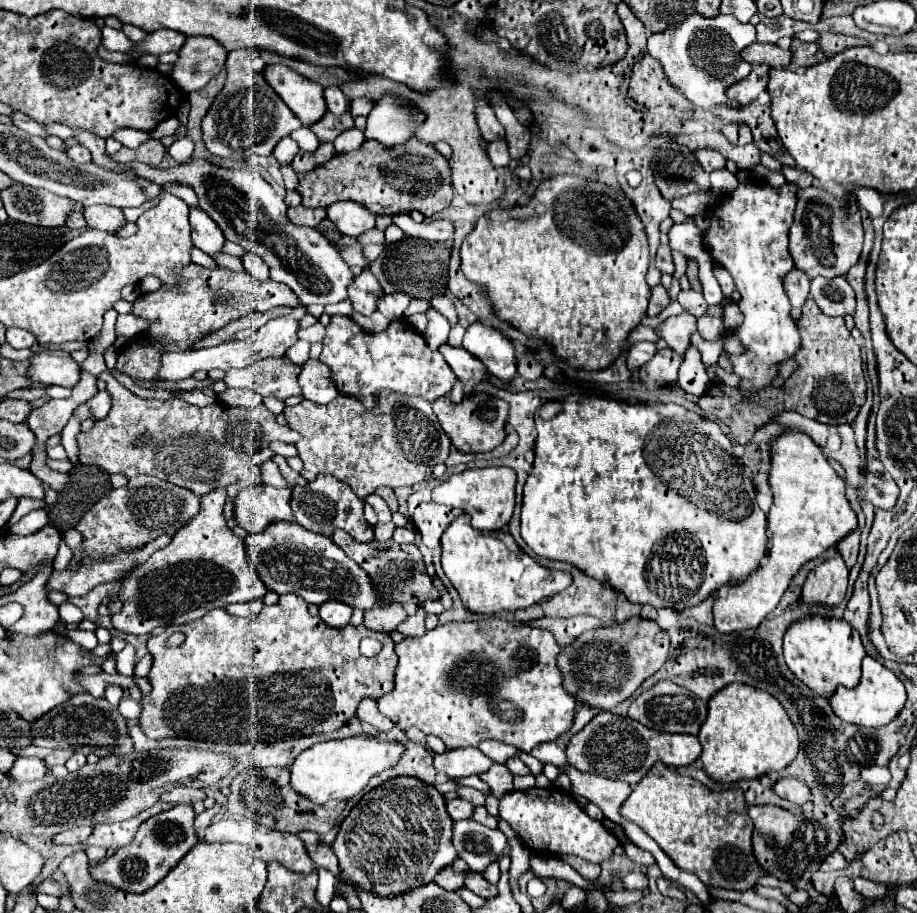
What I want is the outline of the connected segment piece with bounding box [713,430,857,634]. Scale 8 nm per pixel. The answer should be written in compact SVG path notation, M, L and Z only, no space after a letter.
M789 430L775 440L769 484L773 490L773 506L767 516L771 532L767 564L761 564L747 580L731 584L729 594L715 602L715 628L723 634L757 628L775 610L791 578L805 562L815 560L857 530L857 514L847 500L845 480L837 476L821 448L805 432Z

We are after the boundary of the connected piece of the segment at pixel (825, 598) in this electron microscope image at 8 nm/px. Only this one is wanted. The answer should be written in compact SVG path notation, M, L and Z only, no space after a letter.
M835 552L835 556L825 560L819 568L815 568L815 572L809 572L801 590L801 600L805 604L815 604L825 608L839 606L845 598L847 576L849 570L839 552Z

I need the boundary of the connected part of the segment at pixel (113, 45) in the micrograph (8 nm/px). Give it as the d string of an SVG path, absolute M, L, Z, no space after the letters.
M105 26L105 28L103 28L103 46L105 46L107 50L115 50L115 52L125 52L125 54L129 54L135 44L133 44L121 30L113 30L113 28Z

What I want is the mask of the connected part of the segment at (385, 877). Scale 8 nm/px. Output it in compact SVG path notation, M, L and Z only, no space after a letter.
M395 776L381 786L367 792L355 808L341 822L335 842L331 844L337 860L339 860L339 882L347 882L353 886L355 894L361 890L369 890L377 896L397 896L419 886L433 882L437 870L451 866L457 858L457 852L451 844L453 838L453 820L445 810L443 794L415 776Z

